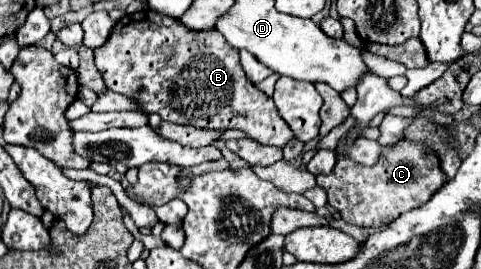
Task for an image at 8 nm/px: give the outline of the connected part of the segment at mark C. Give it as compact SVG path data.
M403 142L403 146L395 146L395 150L383 148L383 162L379 162L379 166L367 168L353 160L339 158L331 174L317 176L317 184L325 188L329 206L341 212L345 222L383 228L403 212L423 206L445 184L445 174L439 168L437 156L427 146Z

